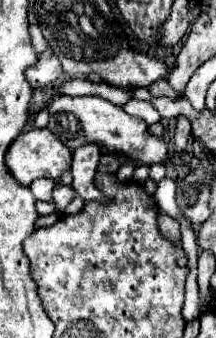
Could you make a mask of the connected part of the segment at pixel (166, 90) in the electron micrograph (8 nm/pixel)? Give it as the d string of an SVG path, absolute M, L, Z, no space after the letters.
M162 80L162 82L158 82L158 84L154 84L154 88L148 88L154 96L166 96L166 98L170 98L170 100L174 100L174 102L178 102L178 100L182 100L182 96L166 82L166 80Z

